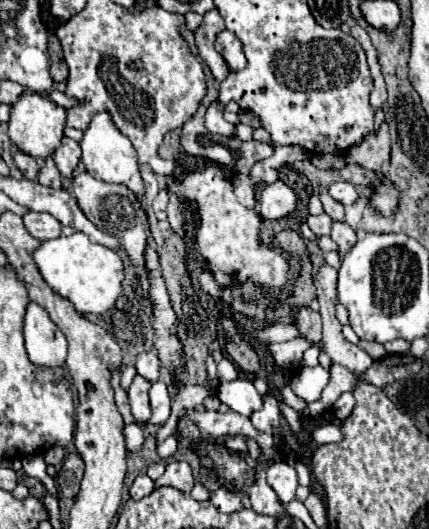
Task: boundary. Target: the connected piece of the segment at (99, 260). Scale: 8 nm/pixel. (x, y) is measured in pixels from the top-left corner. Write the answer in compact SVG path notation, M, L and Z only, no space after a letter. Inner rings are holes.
M74 233L70 237L56 237L44 241L34 253L34 261L44 277L44 281L58 291L62 297L70 299L78 313L106 313L114 307L116 299L122 295L124 263L116 251L92 243L84 233Z

